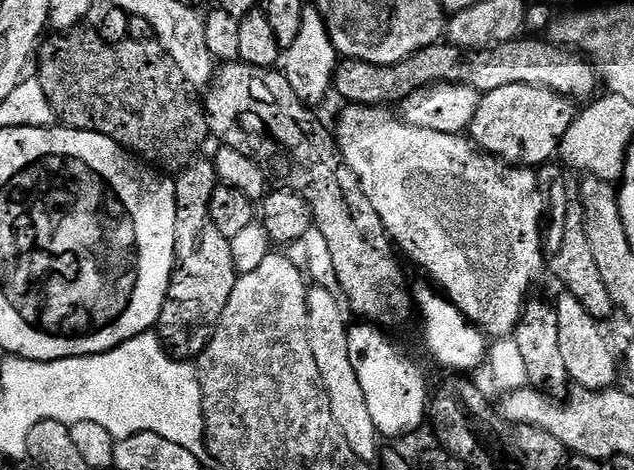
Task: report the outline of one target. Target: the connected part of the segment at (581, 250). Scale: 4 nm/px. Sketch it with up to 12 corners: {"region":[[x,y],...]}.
{"region":[[548,163],[546,268],[595,321],[616,312],[576,174]]}

